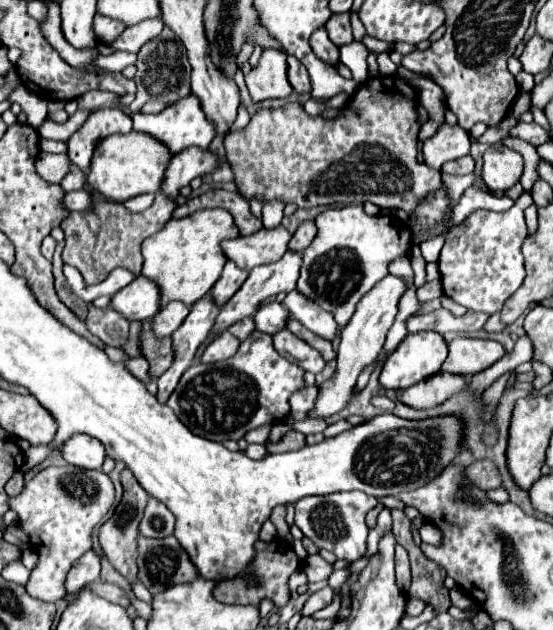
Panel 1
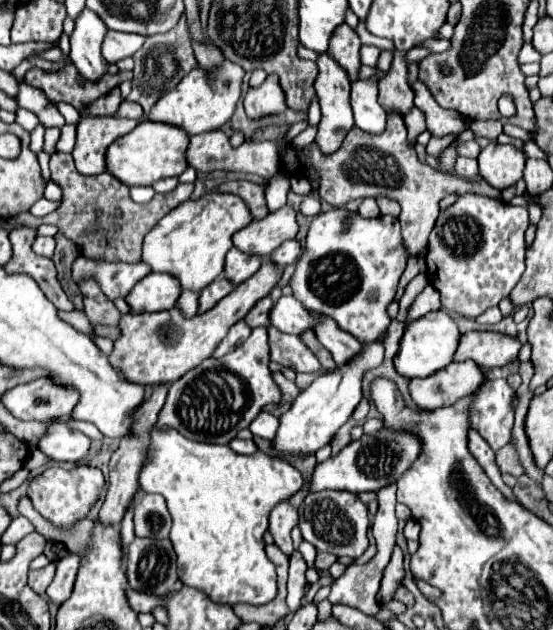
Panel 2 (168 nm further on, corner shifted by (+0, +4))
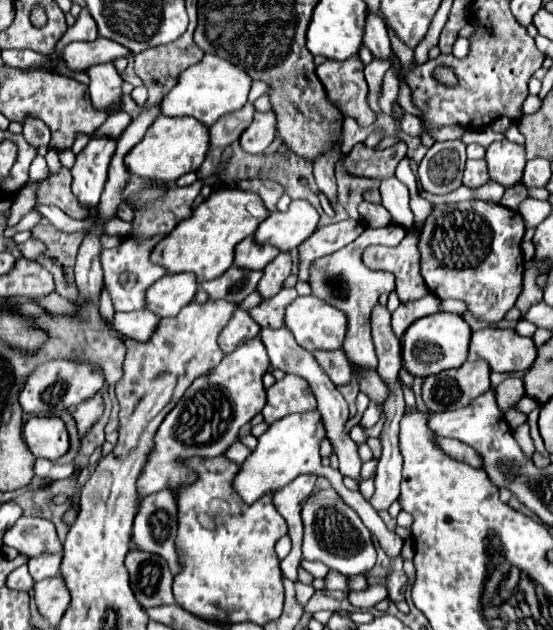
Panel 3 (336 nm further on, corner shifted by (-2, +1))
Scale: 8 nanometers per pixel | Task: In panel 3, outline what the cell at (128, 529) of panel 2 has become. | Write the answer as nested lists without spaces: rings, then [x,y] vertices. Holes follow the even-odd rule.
[[[260,337],[250,339],[240,345],[234,353],[224,355],[218,367],[198,377],[184,393],[180,403],[166,415],[162,425],[154,435],[154,447],[148,455],[148,469],[144,469],[136,481],[138,487],[138,503],[168,485],[176,485],[178,481],[192,483],[196,477],[192,471],[184,471],[178,461],[198,455],[198,457],[216,457],[222,455],[236,439],[242,425],[250,423],[256,413],[260,413],[266,405],[266,389],[262,385],[262,377],[268,371],[268,353]]]

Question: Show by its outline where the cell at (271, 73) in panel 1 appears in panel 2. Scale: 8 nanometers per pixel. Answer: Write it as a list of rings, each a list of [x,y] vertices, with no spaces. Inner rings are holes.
[[[268,76],[260,88],[250,88],[244,98],[244,108],[250,120],[282,114],[286,110],[286,102],[284,102],[284,92],[278,86],[278,78]]]

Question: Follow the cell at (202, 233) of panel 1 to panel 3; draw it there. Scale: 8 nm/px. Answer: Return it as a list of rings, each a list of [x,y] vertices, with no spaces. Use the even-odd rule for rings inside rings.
[[[240,189],[214,191],[202,201],[188,219],[178,223],[174,231],[160,239],[152,249],[150,261],[164,267],[168,273],[194,273],[198,283],[220,277],[234,259],[234,247],[248,235],[254,235],[256,227],[268,217],[268,209],[254,193]]]

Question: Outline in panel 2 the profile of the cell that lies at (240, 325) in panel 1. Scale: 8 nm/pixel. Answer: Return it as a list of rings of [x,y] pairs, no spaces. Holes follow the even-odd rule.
[[[270,296],[262,298],[260,302],[256,302],[256,306],[246,314],[246,322],[250,328],[258,328],[258,326],[270,326],[270,310],[272,310],[274,302]]]

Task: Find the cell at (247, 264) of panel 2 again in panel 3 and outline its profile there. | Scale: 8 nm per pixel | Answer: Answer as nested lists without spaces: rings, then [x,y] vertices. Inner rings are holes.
[[[248,237],[236,245],[234,253],[234,265],[248,271],[262,271],[280,251],[276,247],[264,247],[254,241],[254,237]]]

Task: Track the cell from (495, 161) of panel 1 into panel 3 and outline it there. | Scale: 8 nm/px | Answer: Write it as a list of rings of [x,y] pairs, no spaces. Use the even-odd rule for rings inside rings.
[[[508,139],[496,141],[486,149],[486,163],[492,181],[504,187],[514,187],[522,181],[522,171],[526,167],[524,147]]]

